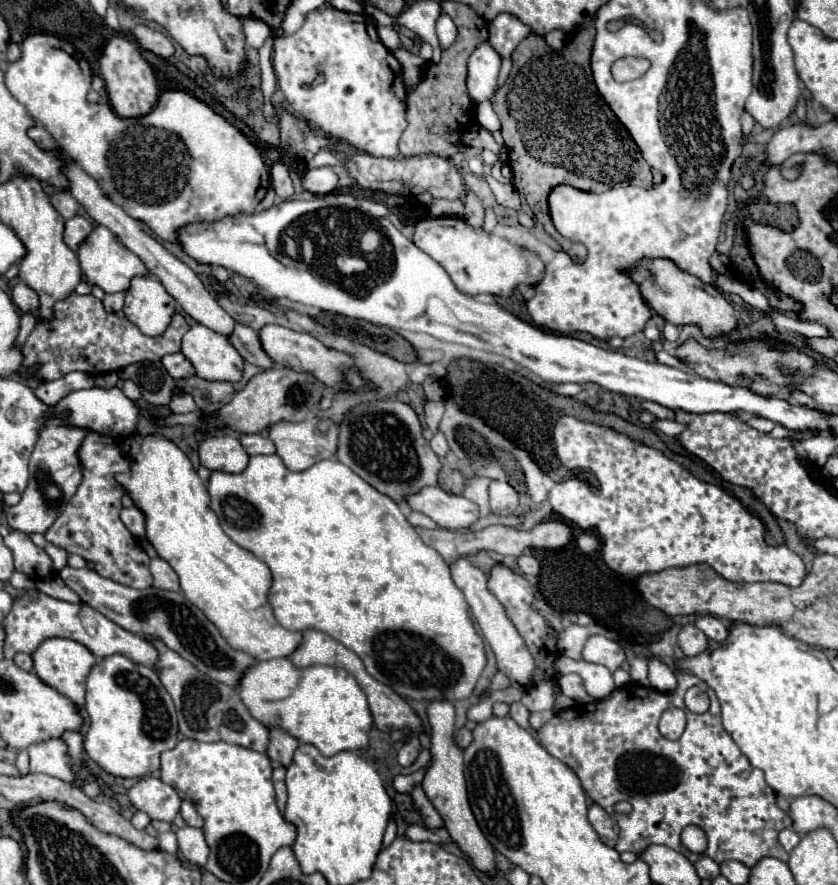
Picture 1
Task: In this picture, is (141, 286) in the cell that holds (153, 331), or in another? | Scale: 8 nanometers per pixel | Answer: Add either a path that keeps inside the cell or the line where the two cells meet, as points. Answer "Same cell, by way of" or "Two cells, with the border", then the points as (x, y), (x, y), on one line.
Same cell, by way of (157, 316)

